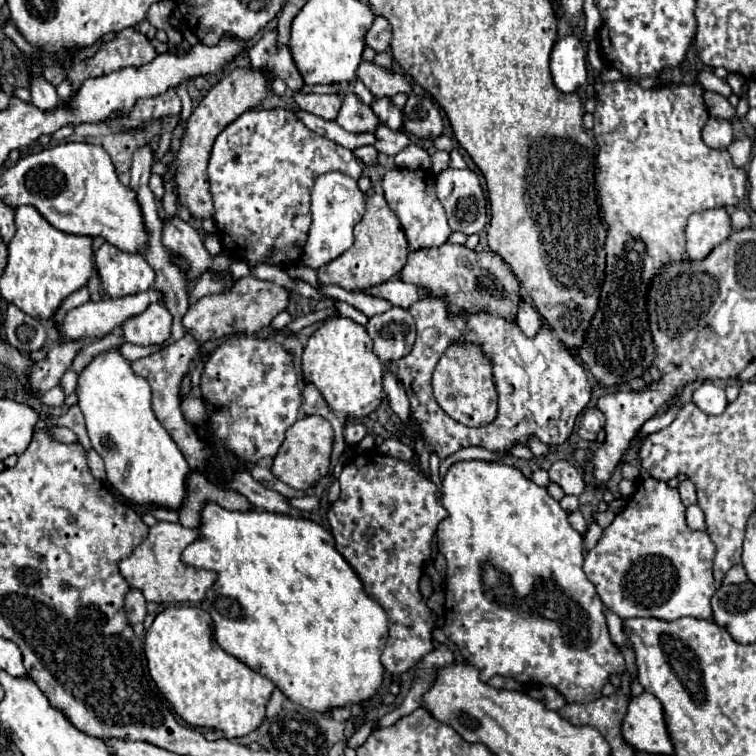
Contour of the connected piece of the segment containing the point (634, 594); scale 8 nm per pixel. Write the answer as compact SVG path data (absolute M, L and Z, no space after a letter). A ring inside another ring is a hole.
M644 477L638 481L636 493L630 497L626 509L614 517L614 521L602 529L602 537L594 549L588 551L584 561L584 573L594 583L602 603L620 619L632 617L656 617L662 621L674 621L680 617L712 619L710 599L716 593L716 579L712 575L716 547L708 533L694 531L686 525L686 507L680 501L678 489L666 481Z

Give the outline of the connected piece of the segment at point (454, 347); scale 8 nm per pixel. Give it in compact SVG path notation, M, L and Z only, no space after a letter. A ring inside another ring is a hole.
M468 341L450 343L440 361L436 363L432 387L440 407L448 415L452 415L452 419L468 427L488 425L498 415L498 391L492 379L492 363L478 343L468 343Z

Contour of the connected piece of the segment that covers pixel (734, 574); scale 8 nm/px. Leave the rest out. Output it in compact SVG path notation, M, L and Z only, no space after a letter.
M734 565L722 579L722 583L744 583L748 577L746 577L746 571L742 565Z

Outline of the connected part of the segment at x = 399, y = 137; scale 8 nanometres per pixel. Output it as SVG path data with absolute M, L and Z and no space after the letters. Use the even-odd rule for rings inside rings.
M380 125L374 131L374 135L376 135L374 147L378 149L378 153L384 153L384 155L396 155L412 143L410 135L406 135L404 131L392 131L386 125Z

